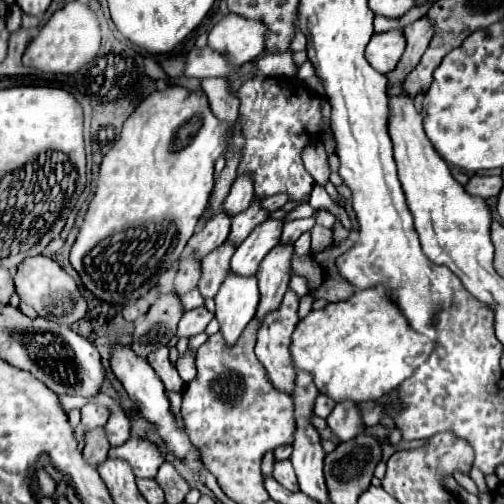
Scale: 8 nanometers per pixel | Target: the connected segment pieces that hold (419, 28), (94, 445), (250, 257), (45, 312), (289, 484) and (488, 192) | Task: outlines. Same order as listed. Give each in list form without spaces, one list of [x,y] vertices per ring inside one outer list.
[[[423,16],[423,18],[415,20],[413,24],[405,26],[403,28],[403,34],[405,34],[409,46],[405,48],[405,54],[401,56],[397,68],[387,74],[387,84],[389,86],[395,86],[395,82],[405,82],[405,76],[419,64],[419,58],[427,50],[429,40],[433,36],[433,26]]]
[[[99,426],[99,428],[87,432],[87,436],[85,436],[85,448],[83,448],[83,458],[89,464],[97,466],[97,464],[107,460],[109,448],[111,448],[111,444],[107,442],[107,434],[105,434],[103,426]]]
[[[267,218],[263,224],[259,224],[239,244],[239,248],[231,260],[231,272],[241,274],[241,276],[255,274],[263,256],[267,256],[267,252],[279,244],[281,230],[283,230],[283,220]]]
[[[47,256],[25,258],[15,274],[15,290],[21,302],[33,306],[39,316],[51,316],[59,324],[77,324],[87,314],[87,298],[83,288],[53,258]]]
[[[291,460],[287,462],[275,462],[273,466],[273,478],[285,486],[287,490],[299,490],[299,484],[297,484],[297,476],[293,472],[293,466],[291,466]]]
[[[473,176],[467,184],[465,190],[473,196],[481,196],[481,198],[491,198],[497,196],[503,188],[503,180],[501,176]]]

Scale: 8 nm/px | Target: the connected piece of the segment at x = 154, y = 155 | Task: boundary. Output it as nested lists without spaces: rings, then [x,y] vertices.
[[[167,86],[165,90],[157,90],[155,94],[149,94],[135,108],[135,112],[123,124],[121,138],[103,156],[103,162],[101,162],[101,168],[99,168],[99,178],[97,178],[97,192],[95,192],[91,204],[89,204],[89,210],[85,214],[85,220],[81,224],[77,240],[75,240],[73,248],[71,248],[71,264],[81,274],[81,280],[83,280],[85,288],[89,288],[97,298],[101,298],[105,302],[111,302],[111,304],[131,304],[131,302],[139,300],[143,294],[147,294],[153,286],[157,286],[157,282],[161,278],[161,272],[167,272],[173,264],[179,262],[179,258],[181,258],[189,238],[195,232],[195,224],[197,224],[199,216],[207,208],[207,200],[209,200],[209,194],[213,190],[213,166],[215,166],[217,158],[223,154],[225,142],[227,142],[227,122],[219,120],[211,112],[209,100],[207,100],[207,96],[203,92],[189,92],[183,86]]]

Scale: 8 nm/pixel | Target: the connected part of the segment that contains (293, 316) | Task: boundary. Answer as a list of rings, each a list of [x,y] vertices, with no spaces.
[[[287,290],[283,296],[283,302],[279,304],[279,310],[273,310],[263,320],[263,326],[257,332],[257,346],[255,346],[255,354],[257,354],[259,362],[265,366],[265,370],[269,372],[273,386],[281,392],[287,392],[287,394],[293,392],[293,382],[295,382],[295,370],[291,366],[289,346],[291,346],[291,334],[299,322],[297,306],[299,306],[299,296],[293,290]]]

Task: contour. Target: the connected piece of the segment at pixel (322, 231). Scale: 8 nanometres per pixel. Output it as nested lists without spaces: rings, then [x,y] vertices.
[[[315,224],[311,228],[311,248],[313,250],[323,250],[323,246],[331,246],[331,242],[333,242],[333,232],[331,230],[327,230],[319,224]]]

